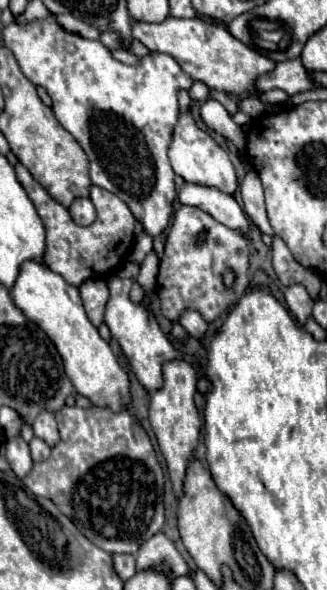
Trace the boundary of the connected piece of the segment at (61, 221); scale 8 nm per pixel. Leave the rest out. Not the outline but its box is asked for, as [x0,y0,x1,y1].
[16,162,136,286]

